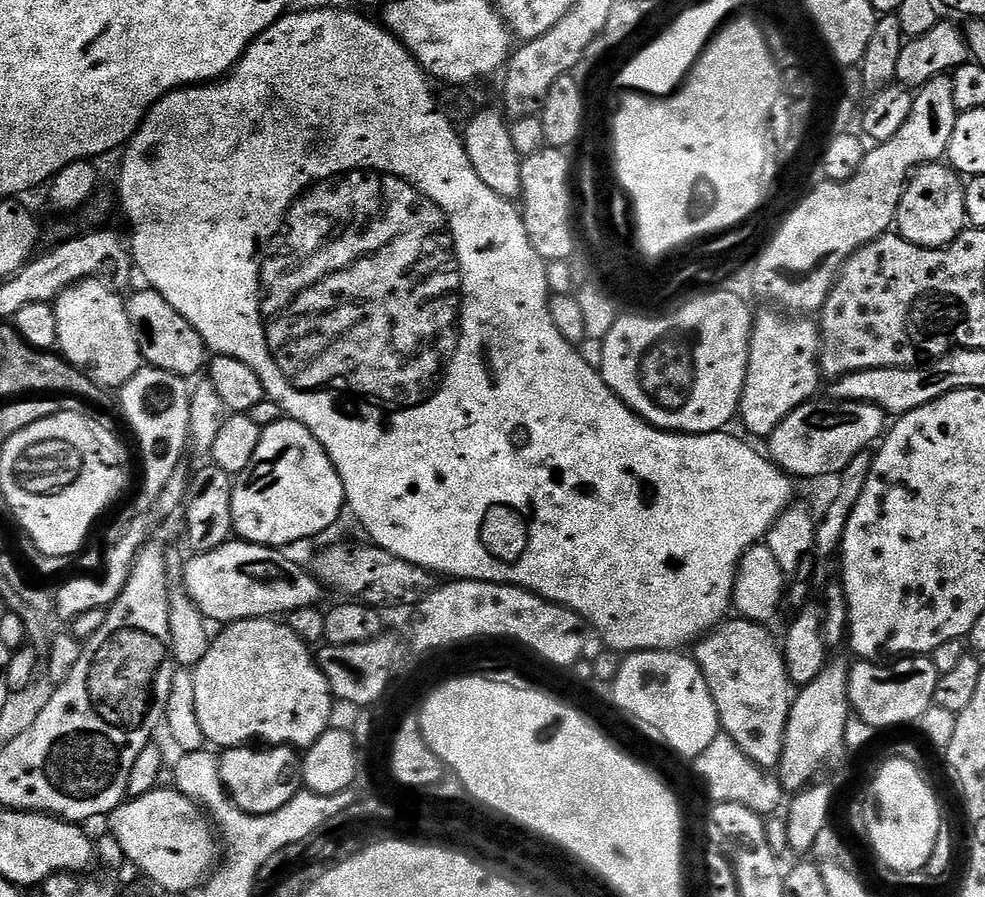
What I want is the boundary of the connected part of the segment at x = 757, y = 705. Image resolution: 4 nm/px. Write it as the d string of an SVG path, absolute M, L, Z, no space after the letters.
M743 618L725 619L716 625L710 632L695 641L694 659L696 665L702 670L706 678L706 686L710 686L710 694L714 698L714 706L720 715L720 727L722 732L733 739L733 742L756 765L770 772L777 769L781 762L783 752L783 740L786 734L786 722L788 711L792 709L793 693L788 693L790 681L782 644L779 639L775 640L764 624L756 624L752 620Z

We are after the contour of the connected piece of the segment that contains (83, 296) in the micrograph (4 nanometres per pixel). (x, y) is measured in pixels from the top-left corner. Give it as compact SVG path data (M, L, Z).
M99 278L79 280L72 284L54 302L58 318L58 338L56 343L64 359L75 364L81 372L88 373L98 384L108 390L119 390L142 367L142 357L138 350L136 335L128 317L128 306L125 297L115 287L109 286Z

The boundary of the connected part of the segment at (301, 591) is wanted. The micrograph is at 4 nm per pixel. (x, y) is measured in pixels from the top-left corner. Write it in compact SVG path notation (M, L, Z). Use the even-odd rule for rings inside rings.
M232 538L218 546L218 550L189 555L182 587L200 607L205 621L217 620L220 626L263 616L280 618L300 607L317 607L321 603L320 581L311 571L303 572L290 557L284 555L288 554Z

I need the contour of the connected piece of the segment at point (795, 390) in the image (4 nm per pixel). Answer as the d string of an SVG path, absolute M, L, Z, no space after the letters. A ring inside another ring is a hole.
M768 310L755 317L752 325L752 341L748 351L748 369L746 370L746 382L744 393L740 395L739 423L744 423L748 432L760 438L766 438L780 425L798 406L807 404L817 395L816 387L822 381L820 371L820 330L811 319L800 314L785 314L780 310Z

